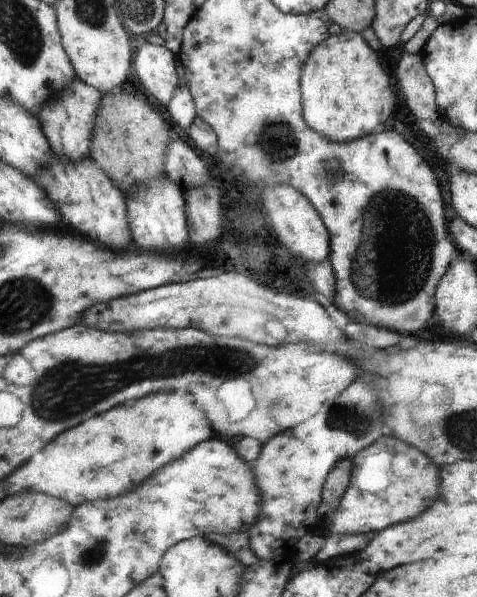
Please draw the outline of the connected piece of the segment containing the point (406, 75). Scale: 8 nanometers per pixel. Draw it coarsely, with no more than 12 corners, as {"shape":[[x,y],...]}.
{"shape":[[404,53],[396,74],[418,119],[441,120],[420,53]]}

